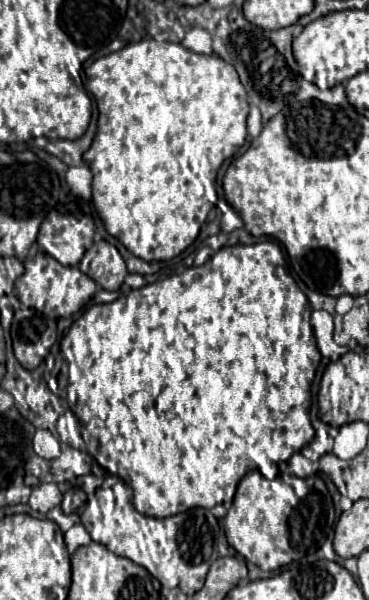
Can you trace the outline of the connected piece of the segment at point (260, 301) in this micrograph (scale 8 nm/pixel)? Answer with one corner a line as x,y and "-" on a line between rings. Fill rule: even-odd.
259,242
249,246
245,244
225,246
219,252
215,252
203,266
193,266
193,268
187,268
183,274
165,278
155,284
145,284
143,288
131,290
127,296
121,296
111,304
93,304
67,330
60,341
60,354
63,354
61,358
64,363
61,368
61,359
57,355
52,374
57,376
59,394
67,400
69,410
73,408
81,426
89,432
89,438
85,438
87,452
109,474
117,474
125,484
133,488
133,494
135,494
133,504
141,514
147,514
153,518
167,518
167,516
185,512
189,508
213,508
217,504
231,502
239,480
251,470
259,470
265,478
275,478
279,474
279,463
286,462
293,452
301,451
305,444
309,444
314,438
315,430
309,420
309,406
311,406
311,382
321,362
321,354
315,346
315,336
309,324
309,316
311,316
309,300
297,288
295,280
287,274
285,258
277,244
-
83,376
87,376
87,398
77,400
81,396

